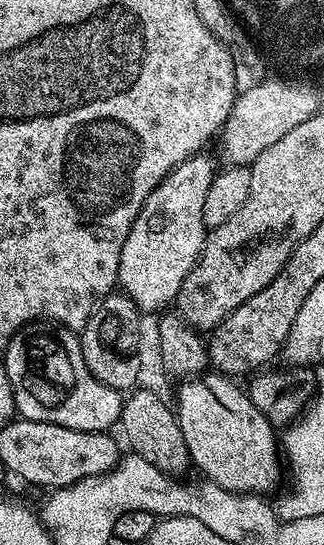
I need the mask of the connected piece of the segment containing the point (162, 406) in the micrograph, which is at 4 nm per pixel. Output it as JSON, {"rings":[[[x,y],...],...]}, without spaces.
{"rings":[[[139,389],[126,394],[123,410],[117,422],[123,428],[122,440],[131,444],[130,452],[134,456],[153,463],[168,475],[183,475],[191,465],[191,452],[185,447],[185,435],[181,435],[179,420],[175,417],[174,408],[167,405],[151,389]]]}

